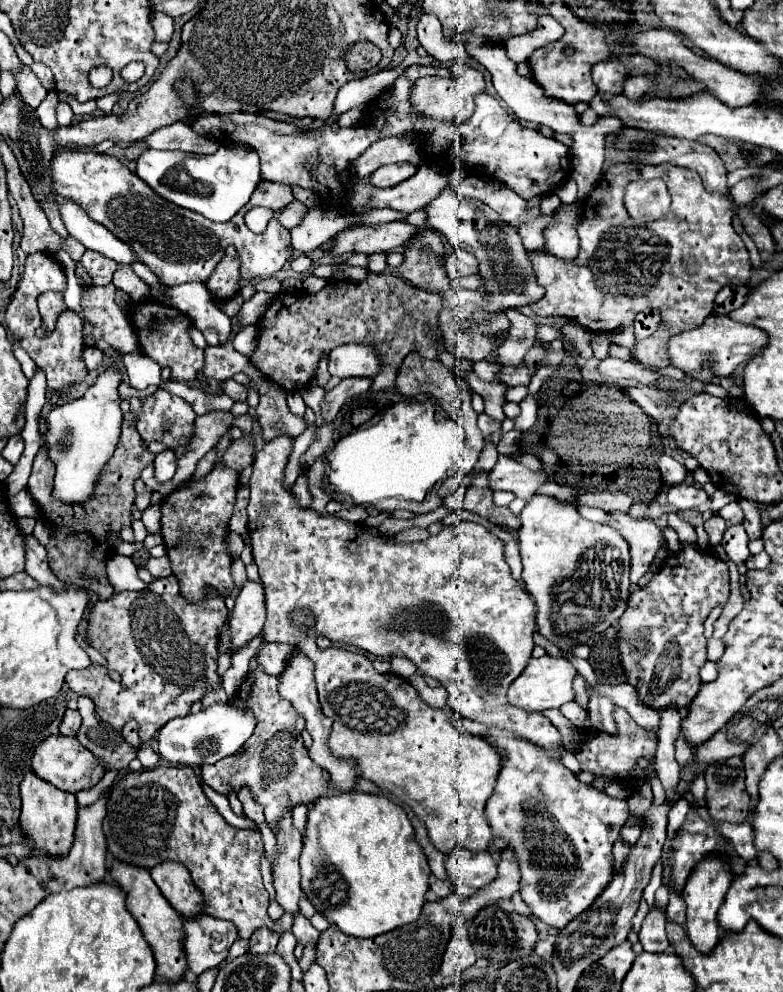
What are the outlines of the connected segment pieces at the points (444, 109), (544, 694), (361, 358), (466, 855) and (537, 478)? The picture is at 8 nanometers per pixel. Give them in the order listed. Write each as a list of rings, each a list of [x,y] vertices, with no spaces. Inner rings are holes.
[[[455,62],[451,78],[419,78],[411,88],[409,102],[421,116],[441,122],[467,122],[475,110],[473,96],[477,92],[483,92],[483,76],[479,70],[467,62]]]
[[[531,658],[525,666],[525,670],[515,678],[515,682],[507,690],[507,700],[511,706],[517,706],[527,712],[541,712],[547,708],[561,708],[565,702],[571,702],[575,698],[571,682],[577,674],[575,666],[565,658]]]
[[[341,344],[329,352],[329,372],[337,378],[375,376],[379,372],[379,360],[367,346]]]
[[[457,848],[447,862],[447,870],[453,884],[481,890],[495,880],[497,862],[489,852],[467,852],[465,848]]]
[[[499,456],[495,468],[489,474],[491,490],[509,490],[523,500],[529,500],[545,482],[549,482],[549,474],[545,468],[529,470],[509,456]]]

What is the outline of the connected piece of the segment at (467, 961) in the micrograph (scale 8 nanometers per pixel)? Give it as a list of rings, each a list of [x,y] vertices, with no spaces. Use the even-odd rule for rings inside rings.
[[[455,922],[451,942],[447,944],[447,950],[443,954],[443,962],[439,968],[441,976],[455,976],[475,964],[477,956],[475,956],[471,942],[469,942],[467,926],[469,926],[467,922]]]

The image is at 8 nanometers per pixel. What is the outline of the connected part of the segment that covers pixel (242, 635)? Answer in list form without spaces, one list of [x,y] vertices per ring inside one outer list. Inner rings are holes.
[[[247,580],[235,598],[235,608],[229,614],[231,642],[235,648],[245,646],[261,634],[265,624],[265,590],[259,582]]]

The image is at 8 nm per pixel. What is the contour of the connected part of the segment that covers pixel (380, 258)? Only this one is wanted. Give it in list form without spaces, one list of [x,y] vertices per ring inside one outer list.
[[[371,254],[371,256],[369,256],[367,270],[369,270],[369,272],[383,272],[385,266],[387,266],[385,258],[387,258],[387,254]]]

